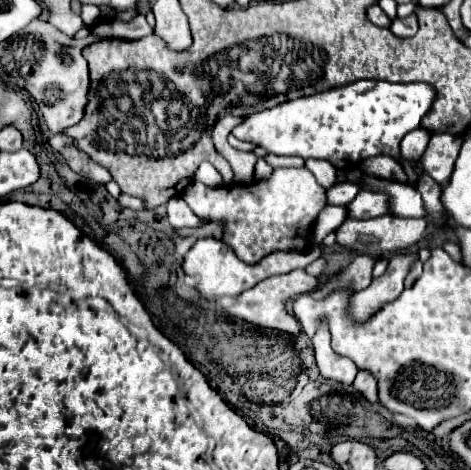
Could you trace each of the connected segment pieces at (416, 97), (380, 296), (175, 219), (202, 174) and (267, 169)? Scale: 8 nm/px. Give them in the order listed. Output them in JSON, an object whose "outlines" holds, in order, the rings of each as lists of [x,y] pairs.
{"outlines":[[[[358,80],[348,86],[340,86],[340,88],[320,92],[320,94],[288,100],[274,108],[250,114],[244,118],[244,122],[240,126],[236,126],[232,130],[232,134],[240,140],[254,142],[254,144],[266,148],[270,154],[302,156],[304,160],[308,160],[308,158],[328,160],[338,170],[352,170],[362,160],[374,158],[380,154],[392,156],[394,160],[398,160],[402,164],[402,168],[408,176],[408,182],[416,184],[418,178],[422,176],[422,164],[408,162],[402,158],[400,140],[408,132],[420,128],[420,120],[430,110],[432,98],[434,98],[434,88],[428,84],[420,84],[420,82],[418,84],[392,84],[392,82],[378,82],[378,80]]],[[[414,252],[390,256],[386,272],[380,278],[374,278],[366,290],[356,292],[352,296],[350,314],[356,320],[366,320],[374,312],[378,312],[378,308],[382,308],[386,302],[400,296],[400,292],[404,290],[404,278],[410,272],[412,264],[414,264]]],[[[174,196],[166,206],[168,206],[170,224],[174,228],[196,228],[196,226],[204,226],[208,222],[206,218],[198,218],[180,196]]],[[[202,162],[202,164],[200,164],[200,168],[196,170],[194,178],[196,178],[196,180],[200,180],[202,184],[206,184],[206,186],[224,186],[222,176],[218,174],[218,170],[216,170],[210,162]]],[[[258,158],[258,162],[256,162],[256,180],[260,182],[260,180],[268,180],[270,176],[272,176],[272,172],[274,172],[274,168],[264,160],[264,158]]]]}

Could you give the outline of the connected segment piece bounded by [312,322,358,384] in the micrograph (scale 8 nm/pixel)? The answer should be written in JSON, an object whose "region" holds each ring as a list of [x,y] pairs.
{"region":[[[320,322],[318,330],[312,338],[312,344],[314,344],[314,350],[316,350],[316,362],[318,362],[320,374],[324,378],[338,380],[342,384],[352,384],[354,382],[354,378],[358,374],[358,366],[350,358],[340,356],[332,350],[330,330],[328,330],[326,322]]]}

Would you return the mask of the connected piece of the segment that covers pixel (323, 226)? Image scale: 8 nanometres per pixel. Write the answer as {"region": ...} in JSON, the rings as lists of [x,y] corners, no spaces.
{"region":[[[328,204],[318,214],[316,224],[314,224],[313,242],[320,244],[330,232],[334,232],[336,228],[341,226],[346,218],[348,218],[348,208]]]}

